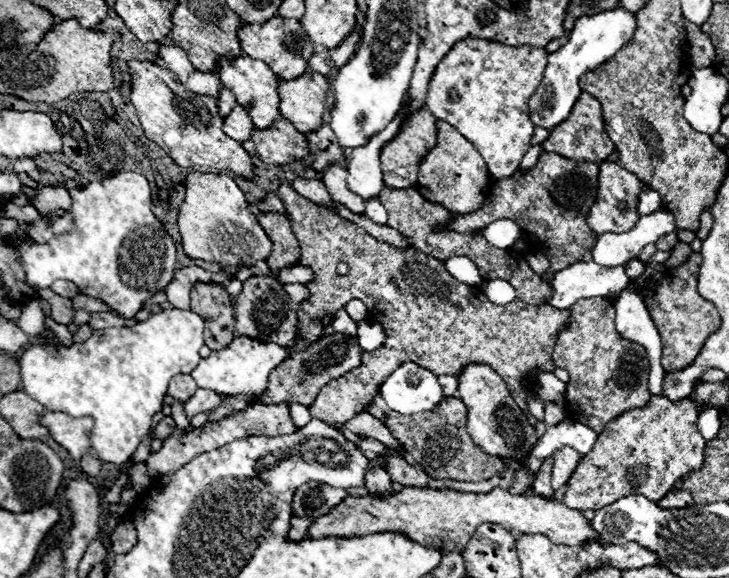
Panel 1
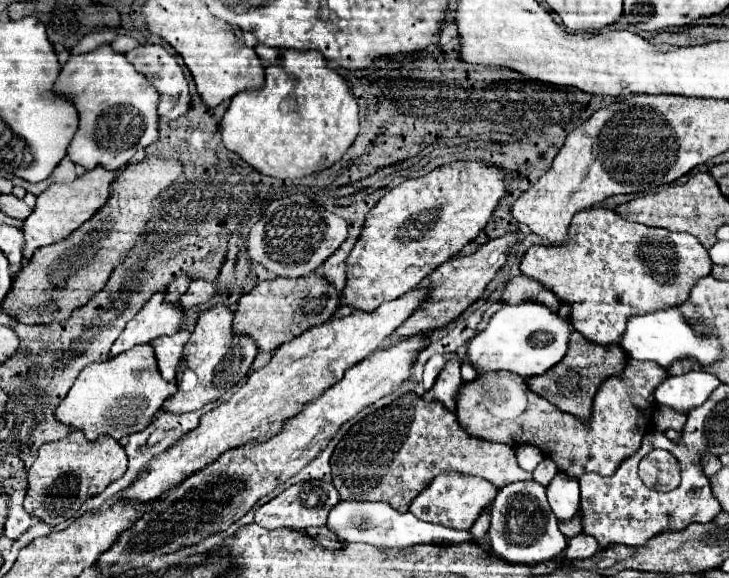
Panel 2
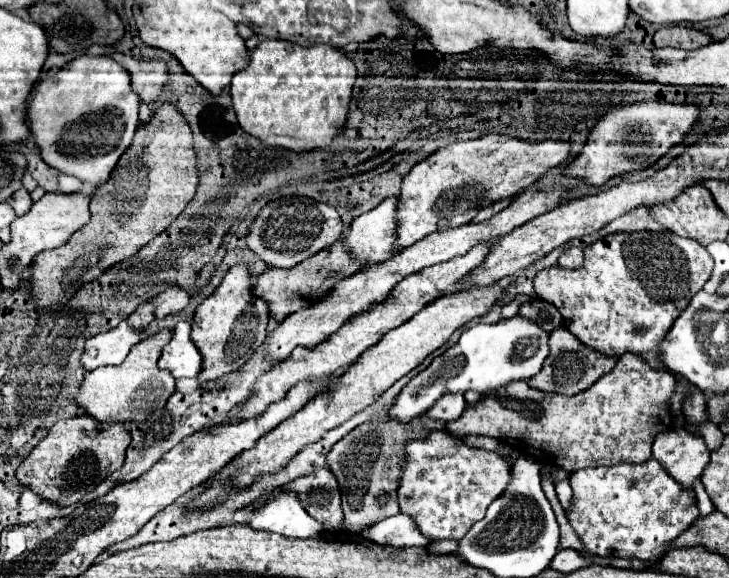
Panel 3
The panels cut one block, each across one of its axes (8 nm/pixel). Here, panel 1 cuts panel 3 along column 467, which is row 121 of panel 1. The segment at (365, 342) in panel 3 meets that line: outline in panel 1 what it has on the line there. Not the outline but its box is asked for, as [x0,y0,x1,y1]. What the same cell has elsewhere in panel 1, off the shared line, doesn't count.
[218,56,282,130]

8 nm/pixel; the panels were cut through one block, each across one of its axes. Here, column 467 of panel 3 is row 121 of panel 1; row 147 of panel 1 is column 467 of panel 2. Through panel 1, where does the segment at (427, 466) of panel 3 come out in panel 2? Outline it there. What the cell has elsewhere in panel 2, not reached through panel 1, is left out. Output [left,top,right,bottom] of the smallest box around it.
[410,472,498,530]

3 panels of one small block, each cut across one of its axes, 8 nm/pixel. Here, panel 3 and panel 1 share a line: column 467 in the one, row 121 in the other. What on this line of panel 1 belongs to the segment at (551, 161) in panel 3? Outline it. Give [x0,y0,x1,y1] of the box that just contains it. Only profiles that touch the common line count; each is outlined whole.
[128,60,254,180]

